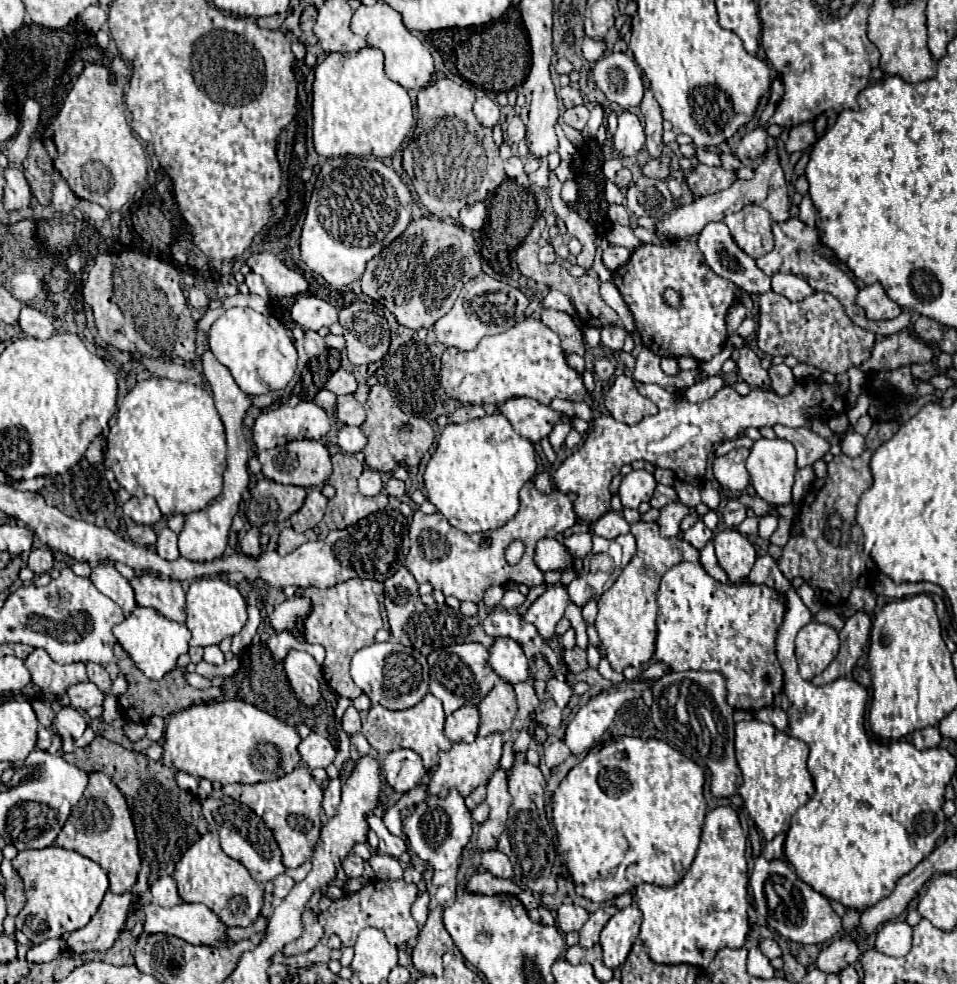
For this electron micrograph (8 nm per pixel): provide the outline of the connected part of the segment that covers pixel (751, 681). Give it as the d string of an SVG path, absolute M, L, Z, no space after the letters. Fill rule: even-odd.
M681 562L673 568L669 568L663 578L661 578L661 588L657 594L657 606L659 606L659 614L657 614L657 650L655 650L655 658L665 662L671 670L711 670L711 672L719 672L725 680L727 680L727 702L731 704L731 708L735 710L761 710L765 706L769 706L773 702L773 698L769 698L771 694L779 694L783 688L783 670L777 662L775 656L775 636L777 630L783 622L785 616L785 596L779 594L777 590L769 588L769 586L755 586L755 584L721 584L715 578L711 578L703 566L699 562ZM765 676L771 678L769 684L765 684Z

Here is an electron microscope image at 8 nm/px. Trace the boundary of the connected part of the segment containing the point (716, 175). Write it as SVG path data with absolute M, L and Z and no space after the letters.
M719 154L719 158L721 166L717 168L697 164L695 168L689 170L685 182L697 198L725 190L737 180L737 170L743 168L743 162L735 154Z

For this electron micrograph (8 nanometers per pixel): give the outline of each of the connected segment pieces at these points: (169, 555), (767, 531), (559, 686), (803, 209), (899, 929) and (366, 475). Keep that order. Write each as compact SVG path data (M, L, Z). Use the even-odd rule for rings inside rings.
M163 528L159 532L159 538L157 538L157 544L155 544L155 550L161 558L165 560L177 560L179 558L179 550L177 550L177 534L169 528Z
M767 514L767 516L763 516L761 522L759 522L759 536L765 538L765 540L769 540L771 534L775 532L775 528L777 528L777 516Z
M553 676L553 678L547 682L547 690L549 690L551 698L555 700L555 704L557 704L559 708L567 706L567 702L569 702L569 698L571 698L571 688L569 688L569 684L567 684L563 678L555 678L555 676Z
M805 194L803 202L799 204L799 220L807 226L815 226L815 206L811 204L811 198Z
M891 920L879 928L875 948L889 956L905 956L911 950L911 940L913 928L903 920Z
M365 468L363 474L359 476L359 490L365 496L379 494L381 492L381 476L379 476L379 472L375 472L371 468Z

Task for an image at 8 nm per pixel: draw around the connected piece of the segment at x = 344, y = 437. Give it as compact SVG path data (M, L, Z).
M343 426L343 428L339 430L337 438L339 438L341 450L347 452L347 454L361 452L361 450L365 448L365 444L367 444L367 438L363 436L361 428L357 428L357 426Z

